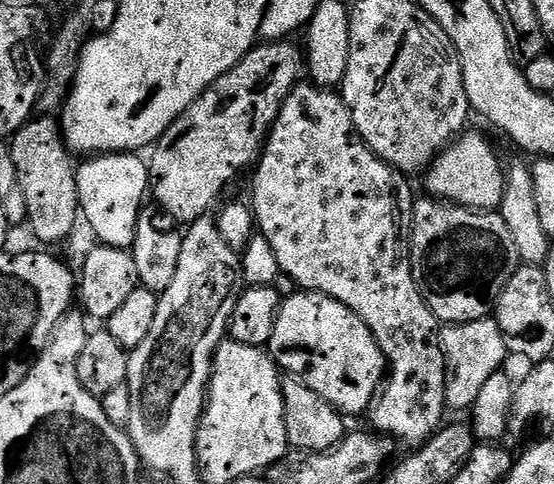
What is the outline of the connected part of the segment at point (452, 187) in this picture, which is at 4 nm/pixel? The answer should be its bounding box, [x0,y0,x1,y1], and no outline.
[427,132,504,212]

